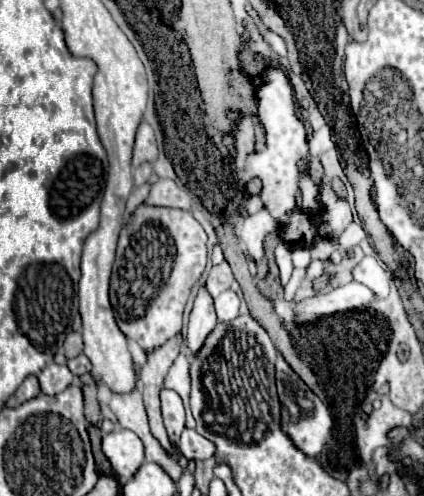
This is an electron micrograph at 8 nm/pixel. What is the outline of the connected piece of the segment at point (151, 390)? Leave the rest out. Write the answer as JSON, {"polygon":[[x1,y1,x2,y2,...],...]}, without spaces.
{"polygon":[[181,335,169,339,163,347,159,347,157,351,153,351,151,355,147,355,147,363,141,371,141,393,143,393,143,403,149,415,149,425,151,425,151,433,159,439,159,443,173,455,177,457,177,451,171,447,165,427,163,427,163,419,161,419,161,409,159,409,159,391,163,387,163,379,169,371,169,367,173,365,173,361,177,359,179,351,181,351]]}

